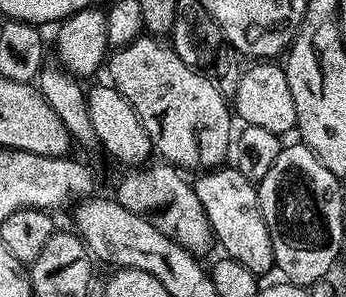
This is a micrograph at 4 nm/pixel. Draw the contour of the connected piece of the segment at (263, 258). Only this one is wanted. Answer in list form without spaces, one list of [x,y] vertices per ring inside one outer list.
[[[233,168],[207,170],[195,178],[198,179],[193,179],[194,191],[196,196],[200,196],[200,204],[204,204],[204,212],[208,212],[217,245],[226,249],[223,250],[225,257],[244,264],[248,272],[259,276],[265,276],[269,270],[273,271],[272,236],[262,215],[257,185]]]

